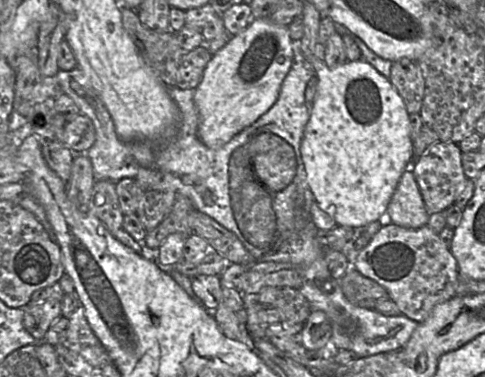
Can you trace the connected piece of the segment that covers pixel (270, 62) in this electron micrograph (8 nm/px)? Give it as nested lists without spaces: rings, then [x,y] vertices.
[[[253,18],[245,30],[232,36],[229,42],[212,56],[204,69],[202,79],[194,94],[194,102],[198,111],[198,138],[205,146],[211,149],[222,147],[243,129],[252,125],[274,105],[278,98],[281,84],[294,62],[294,47],[295,42],[290,37],[288,26],[277,25],[271,22],[269,18]]]

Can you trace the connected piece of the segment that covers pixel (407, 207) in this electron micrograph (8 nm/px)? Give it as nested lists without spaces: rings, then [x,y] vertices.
[[[405,170],[390,200],[382,226],[389,223],[417,229],[428,225],[428,213],[412,171]]]

